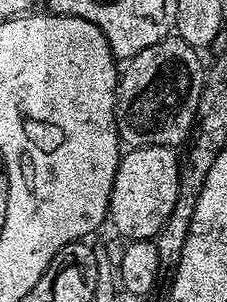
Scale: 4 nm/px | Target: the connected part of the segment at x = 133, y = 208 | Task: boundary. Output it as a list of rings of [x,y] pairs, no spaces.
[[[134,146],[122,153],[111,188],[107,215],[108,221],[113,221],[113,226],[122,239],[153,240],[163,228],[163,224],[167,224],[167,216],[171,216],[171,208],[175,208],[175,196],[179,192],[178,161],[178,151],[171,146]]]

